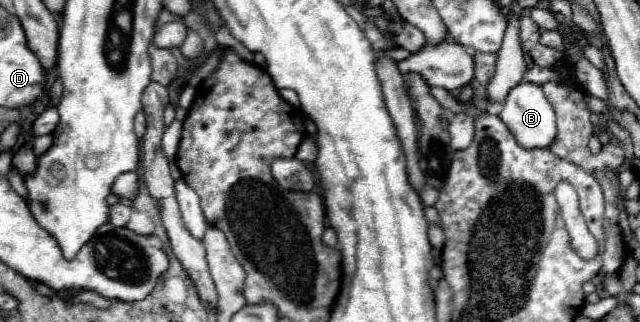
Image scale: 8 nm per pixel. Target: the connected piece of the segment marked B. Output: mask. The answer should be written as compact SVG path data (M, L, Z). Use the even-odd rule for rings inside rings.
M519 83L511 93L507 95L501 111L501 121L509 127L515 141L525 149L547 149L557 137L557 125L555 125L555 111L551 103L547 101L543 89L535 83Z

